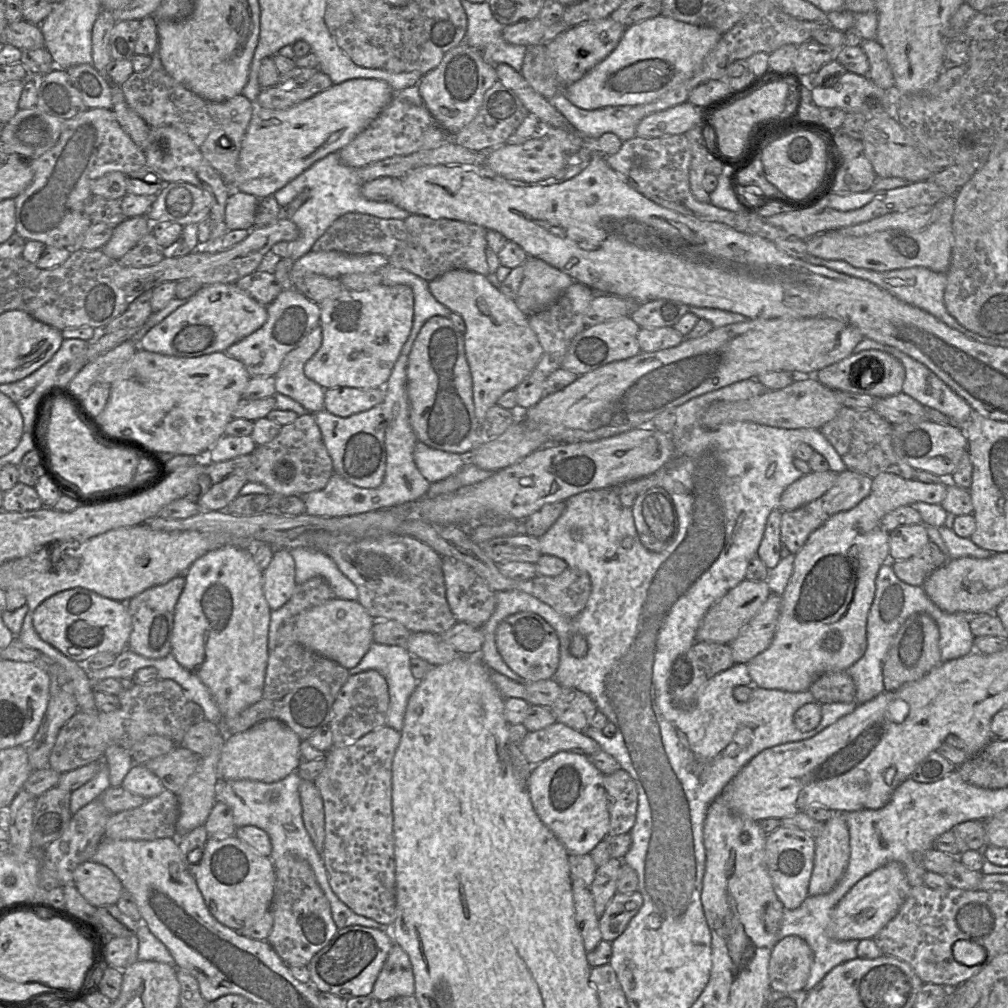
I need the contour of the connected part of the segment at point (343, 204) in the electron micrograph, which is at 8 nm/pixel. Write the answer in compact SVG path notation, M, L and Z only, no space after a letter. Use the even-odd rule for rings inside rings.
M334 152L316 161L296 178L276 191L273 196L281 207L286 207L304 190L309 190L307 200L294 212L290 220L299 229L299 237L289 242L289 258L294 262L308 253L313 244L326 232L332 223L349 212L369 214L383 219L404 220L410 213L391 202L376 202L364 198L360 189L363 181L358 177L357 168L341 163L339 153Z

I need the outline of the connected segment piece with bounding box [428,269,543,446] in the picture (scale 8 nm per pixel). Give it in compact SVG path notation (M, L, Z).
M453 269L429 281L428 288L439 303L451 312L459 314L466 325L464 350L472 376L473 402L477 419L477 446L491 439L482 433L482 422L488 409L494 406L504 393L515 389L531 374L541 359L543 349L529 325L528 316L519 310L514 300L507 298L496 289L486 276L468 270Z

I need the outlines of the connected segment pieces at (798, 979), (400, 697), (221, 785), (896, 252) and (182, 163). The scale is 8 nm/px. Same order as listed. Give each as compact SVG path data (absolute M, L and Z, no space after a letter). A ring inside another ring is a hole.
M795 935L782 938L770 956L770 989L779 992L803 990L812 963L813 952L805 940Z
M373 642L361 661L348 669L350 675L376 670L384 676L390 697L385 725L398 732L403 728L408 699L418 684L410 669L411 657L404 646Z
M296 772L273 783L254 780L223 780L219 778L215 786L215 803L222 802L230 807L236 828L252 825L262 829L269 835L272 845L272 852L269 858L273 862L284 855L291 854L305 860L309 864L318 885L329 901L331 915L338 929L352 925L361 925L387 931L389 929L388 926L354 913L333 892L323 860L303 823L299 794L300 782L301 778Z
M955 196L944 197L933 206L931 223L919 231L890 229L862 237L844 236L838 231L815 235L805 240L808 253L812 257L842 260L854 267L876 272L924 267L934 272L947 274L953 249L954 209Z
M172 126L151 127L146 146L142 151L146 158L146 165L165 183L187 182L206 191L211 197L211 219L225 221L226 204L231 195L230 188L204 158L188 134Z

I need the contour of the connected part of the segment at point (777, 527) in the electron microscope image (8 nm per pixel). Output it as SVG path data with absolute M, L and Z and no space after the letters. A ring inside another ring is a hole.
M774 509L766 523L765 531L757 555L768 570L773 569L781 560L781 509Z

